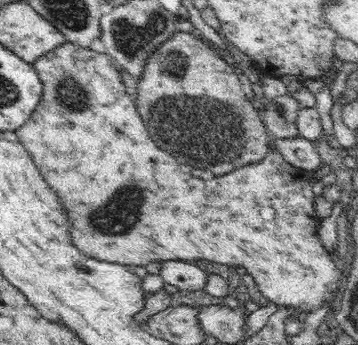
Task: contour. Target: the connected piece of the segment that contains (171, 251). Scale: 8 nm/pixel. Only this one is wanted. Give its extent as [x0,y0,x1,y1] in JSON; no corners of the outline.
[16,42,342,312]

